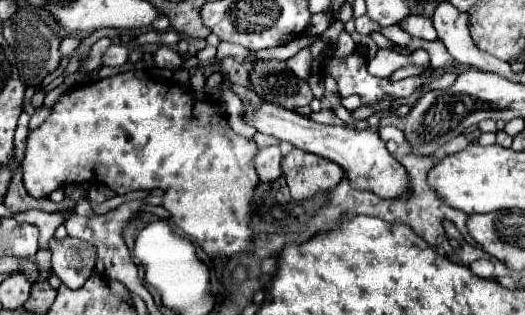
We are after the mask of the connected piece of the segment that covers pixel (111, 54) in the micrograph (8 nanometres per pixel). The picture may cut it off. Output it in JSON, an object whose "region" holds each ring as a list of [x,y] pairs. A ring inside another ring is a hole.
{"region":[[[111,45],[103,55],[103,65],[111,65],[111,67],[125,65],[127,57],[129,57],[129,51],[123,45]]]}

